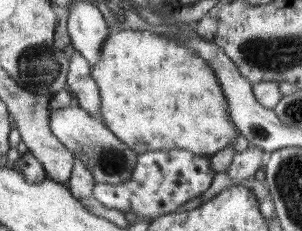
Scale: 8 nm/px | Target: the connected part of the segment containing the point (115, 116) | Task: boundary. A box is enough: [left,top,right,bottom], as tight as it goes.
[91,29,250,157]

